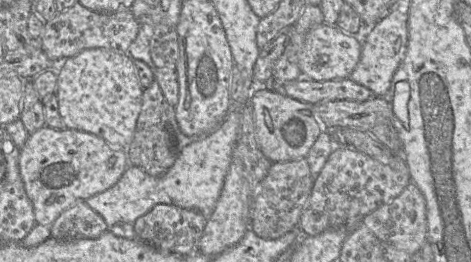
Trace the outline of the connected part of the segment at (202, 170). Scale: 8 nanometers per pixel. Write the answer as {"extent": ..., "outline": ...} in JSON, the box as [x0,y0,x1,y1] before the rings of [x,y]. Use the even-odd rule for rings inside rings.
{"extent":[85,109,241,228],"outline":[[[233,109],[225,117],[212,132],[185,145],[174,164],[163,175],[151,176],[143,169],[129,165],[116,184],[88,198],[85,203],[104,219],[108,228],[118,223],[134,223],[158,204],[194,209],[208,219],[219,199],[233,159],[240,130],[241,111]]]}

